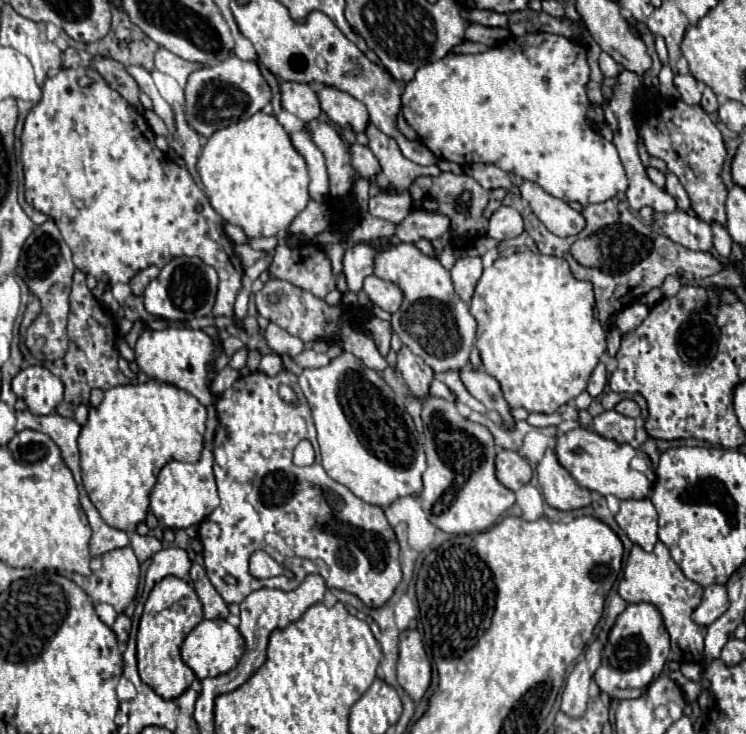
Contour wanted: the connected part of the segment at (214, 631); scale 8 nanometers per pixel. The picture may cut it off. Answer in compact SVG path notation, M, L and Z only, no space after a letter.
M205 619L185 637L181 647L181 657L199 679L205 679L205 677L217 677L229 673L243 657L243 651L245 651L245 641L233 625L229 625L223 619L213 619L213 621Z

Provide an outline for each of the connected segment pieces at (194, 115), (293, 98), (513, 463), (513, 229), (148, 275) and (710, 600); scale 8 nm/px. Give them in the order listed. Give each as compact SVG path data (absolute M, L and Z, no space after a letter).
M229 57L217 65L201 67L189 77L185 87L187 123L205 137L237 123L239 119L249 119L251 115L261 111L269 101L271 87L263 79L259 65L253 61L241 61L239 57Z
M281 83L281 103L285 111L297 115L305 123L317 119L323 113L317 91L303 83Z
M501 451L497 455L497 479L511 491L517 491L525 483L529 483L531 475L533 471L527 459L523 459L517 451Z
M501 205L489 219L489 229L487 235L493 237L495 241L505 241L519 237L523 233L523 217L519 215L517 209Z
M151 265L151 267L147 267L147 269L141 269L141 271L129 281L129 287L131 287L133 295L141 295L141 293L145 291L147 283L149 283L151 279L155 279L157 275L159 275L159 267L155 267L155 265Z
M709 585L703 591L703 601L693 611L691 617L697 625L707 627L713 621L717 621L727 609L729 609L727 589L723 585Z

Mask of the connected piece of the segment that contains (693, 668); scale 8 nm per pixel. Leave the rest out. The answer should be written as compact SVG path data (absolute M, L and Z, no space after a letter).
M682 663L680 664L680 671L691 681L701 679L701 664L700 663Z

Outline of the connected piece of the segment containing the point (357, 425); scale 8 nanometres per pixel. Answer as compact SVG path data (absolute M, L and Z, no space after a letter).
M343 351L325 367L303 369L303 373L299 375L299 385L311 405L323 467L333 481L345 485L353 495L357 495L365 503L383 509L393 505L401 497L421 495L421 477L425 471L425 451L421 435L405 409L405 401L393 393L393 389L383 381L383 377L375 369L367 367L353 353Z

